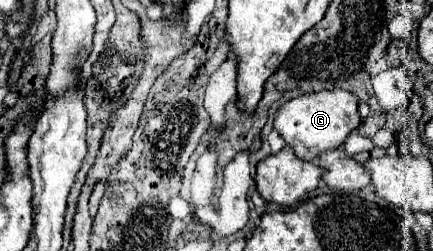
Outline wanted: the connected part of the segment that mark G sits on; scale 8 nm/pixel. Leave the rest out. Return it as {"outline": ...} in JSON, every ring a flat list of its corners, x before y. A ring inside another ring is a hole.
{"outline":[[322,90,316,94,304,94,294,100,288,100,278,108,274,120,274,128,302,160,316,160,322,152,342,146,344,140,360,124,362,118,358,114,358,98,346,90]]}

